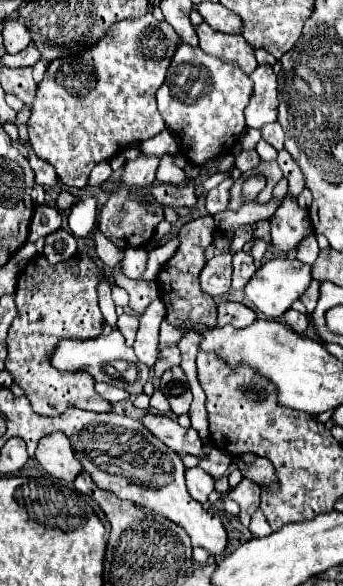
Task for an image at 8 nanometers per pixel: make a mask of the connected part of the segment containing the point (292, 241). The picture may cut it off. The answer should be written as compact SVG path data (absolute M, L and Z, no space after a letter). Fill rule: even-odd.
M284 198L282 206L270 218L272 246L282 252L294 252L298 244L314 232L308 210L302 210L294 200Z

